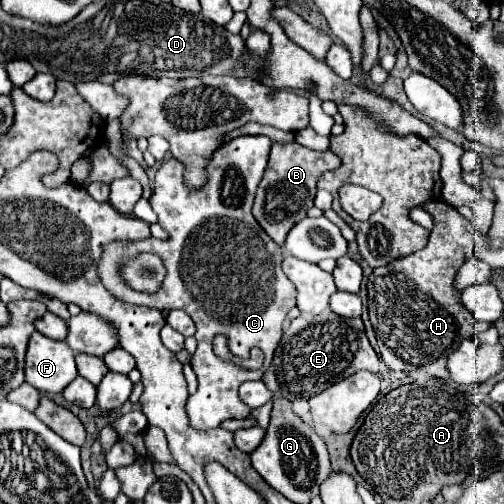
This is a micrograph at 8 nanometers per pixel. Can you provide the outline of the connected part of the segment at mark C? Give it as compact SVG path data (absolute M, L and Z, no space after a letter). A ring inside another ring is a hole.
M243 135L243 137L227 141L221 149L215 151L213 159L209 161L209 167L207 167L209 183L201 191L191 191L185 187L185 183L183 183L185 167L179 159L175 159L175 157L165 159L153 181L151 207L159 215L159 225L167 231L167 239L149 237L149 239L141 239L141 241L131 241L127 257L131 259L141 251L157 253L167 267L167 277L155 295L137 293L137 291L131 291L129 287L123 287L123 281L119 279L119 275L117 275L117 279L113 279L111 285L107 285L109 293L113 297L117 297L119 301L145 299L147 307L181 309L193 319L193 323L197 327L197 333L195 333L197 351L191 357L191 367L199 379L199 389L187 401L187 415L195 429L213 429L213 427L219 427L225 419L251 417L251 407L247 407L239 399L239 385L245 381L263 377L263 373L271 365L273 351L277 349L277 345L281 341L283 321L285 321L287 313L291 311L291 307L295 307L295 285L285 277L285 273L281 269L283 249L277 247L277 243L259 227L259 223L255 221L255 217L251 213L257 185L267 167L269 151L271 151L271 139L263 137L263 135L259 135L259 137ZM217 333L221 333L229 339L231 351L235 357L245 359L253 347L259 347L265 353L263 367L249 371L249 369L235 365L233 361L221 361L213 353L213 337Z

